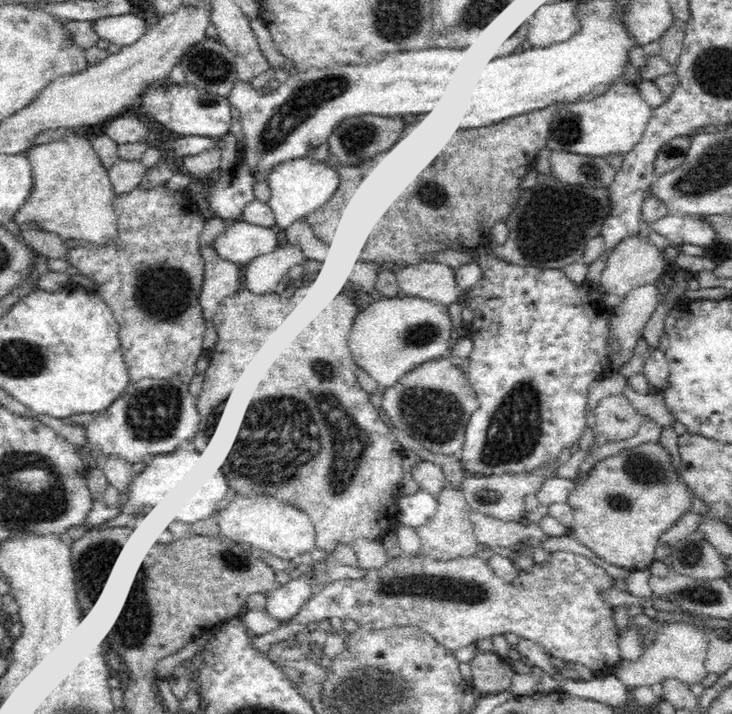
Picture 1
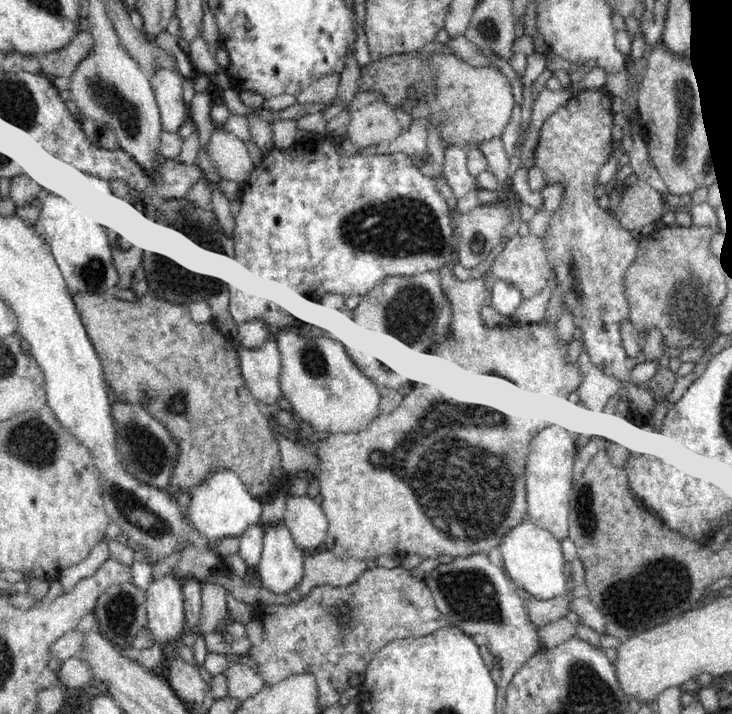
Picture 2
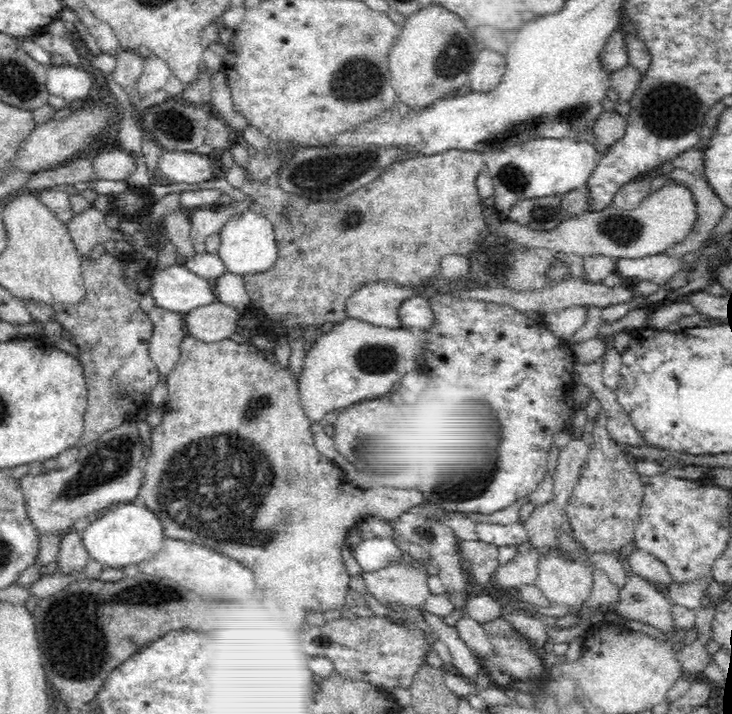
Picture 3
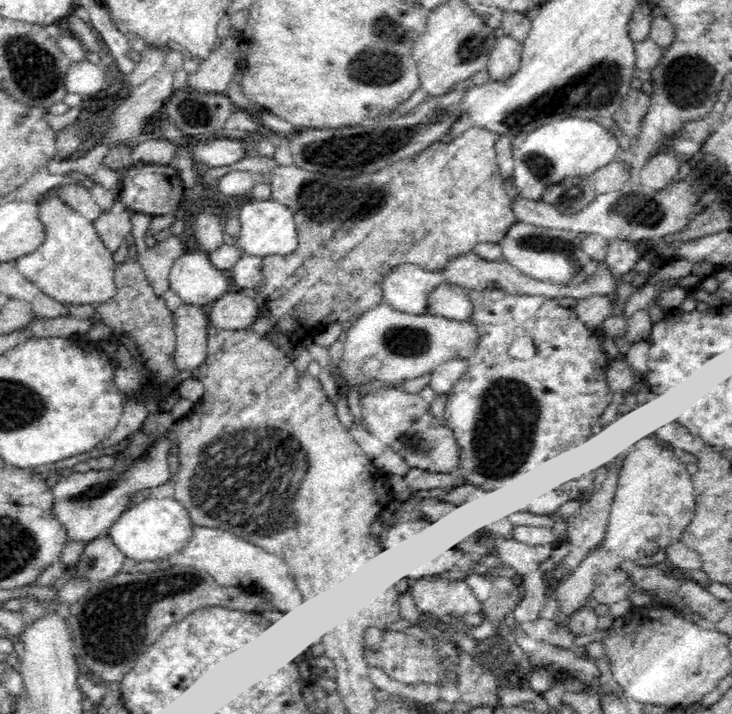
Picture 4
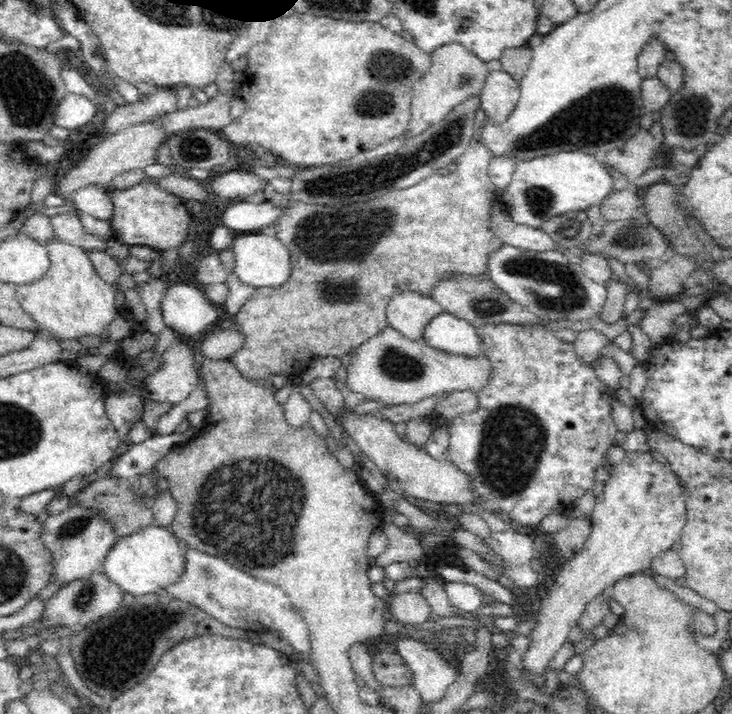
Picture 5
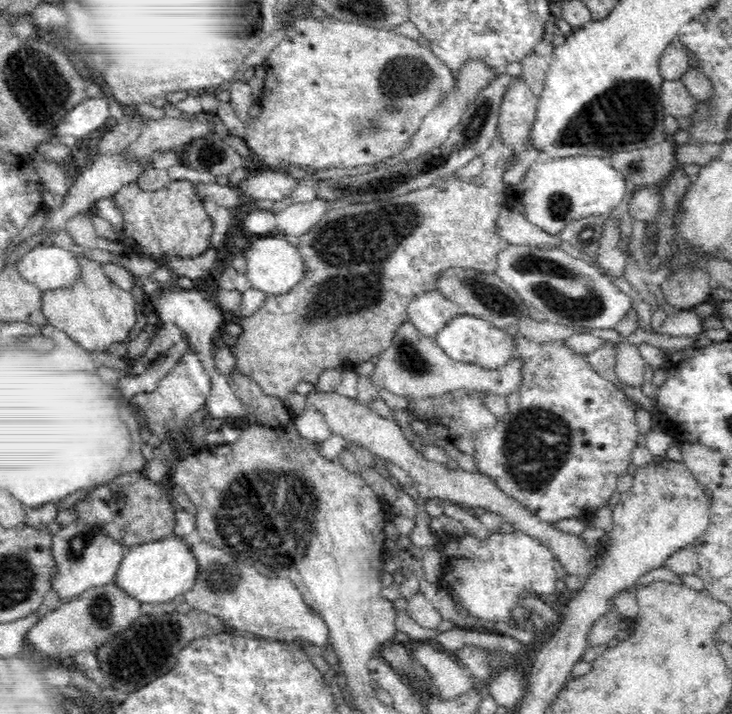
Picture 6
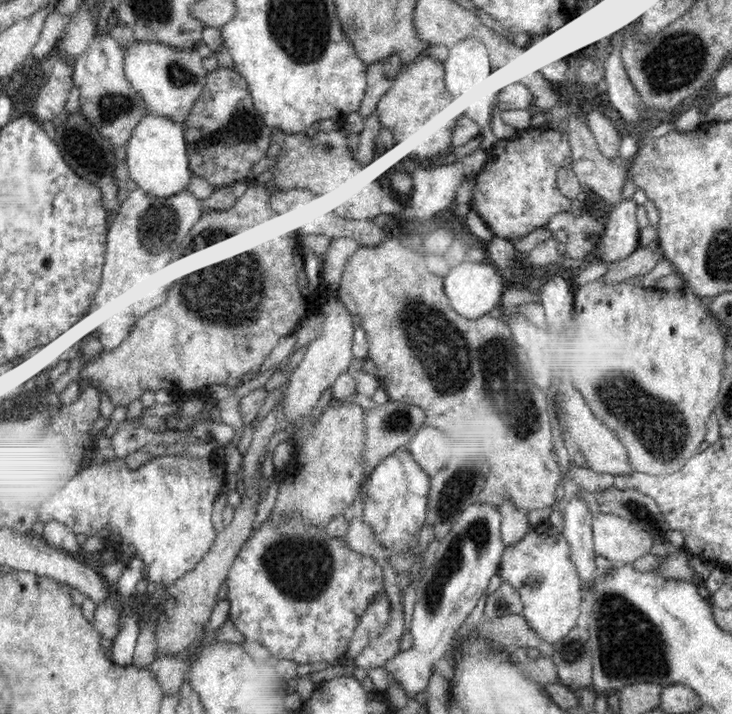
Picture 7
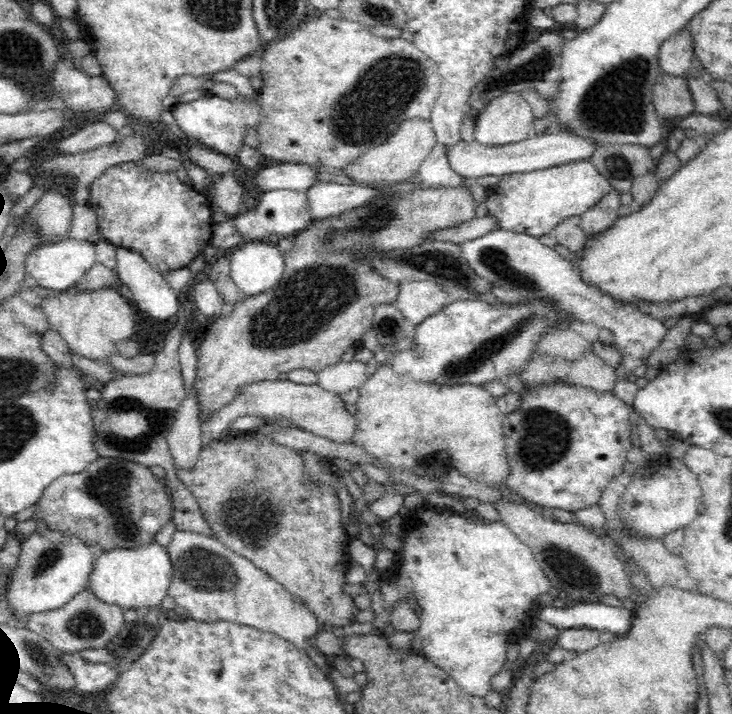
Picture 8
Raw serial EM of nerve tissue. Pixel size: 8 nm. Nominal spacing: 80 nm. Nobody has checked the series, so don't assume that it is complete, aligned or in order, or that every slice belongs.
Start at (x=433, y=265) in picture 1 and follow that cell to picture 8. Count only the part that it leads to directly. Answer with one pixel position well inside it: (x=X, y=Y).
(x=418, y=301)

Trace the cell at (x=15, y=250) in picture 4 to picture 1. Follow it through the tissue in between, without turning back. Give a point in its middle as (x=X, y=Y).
(x=0, y=184)

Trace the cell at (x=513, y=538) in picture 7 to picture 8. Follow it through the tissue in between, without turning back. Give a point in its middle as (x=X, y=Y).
(x=467, y=231)

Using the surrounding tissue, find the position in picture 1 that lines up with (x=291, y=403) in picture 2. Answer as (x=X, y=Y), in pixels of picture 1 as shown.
(x=393, y=302)

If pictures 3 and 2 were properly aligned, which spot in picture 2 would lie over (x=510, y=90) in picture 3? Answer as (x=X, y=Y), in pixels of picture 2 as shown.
(x=18, y=294)

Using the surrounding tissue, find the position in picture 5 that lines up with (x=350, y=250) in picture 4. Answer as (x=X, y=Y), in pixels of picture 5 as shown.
(x=349, y=276)

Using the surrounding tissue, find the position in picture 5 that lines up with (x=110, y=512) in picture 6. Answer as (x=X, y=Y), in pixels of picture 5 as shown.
(x=91, y=512)

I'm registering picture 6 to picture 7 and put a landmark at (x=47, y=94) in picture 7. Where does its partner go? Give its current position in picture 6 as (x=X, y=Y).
(x=90, y=691)

